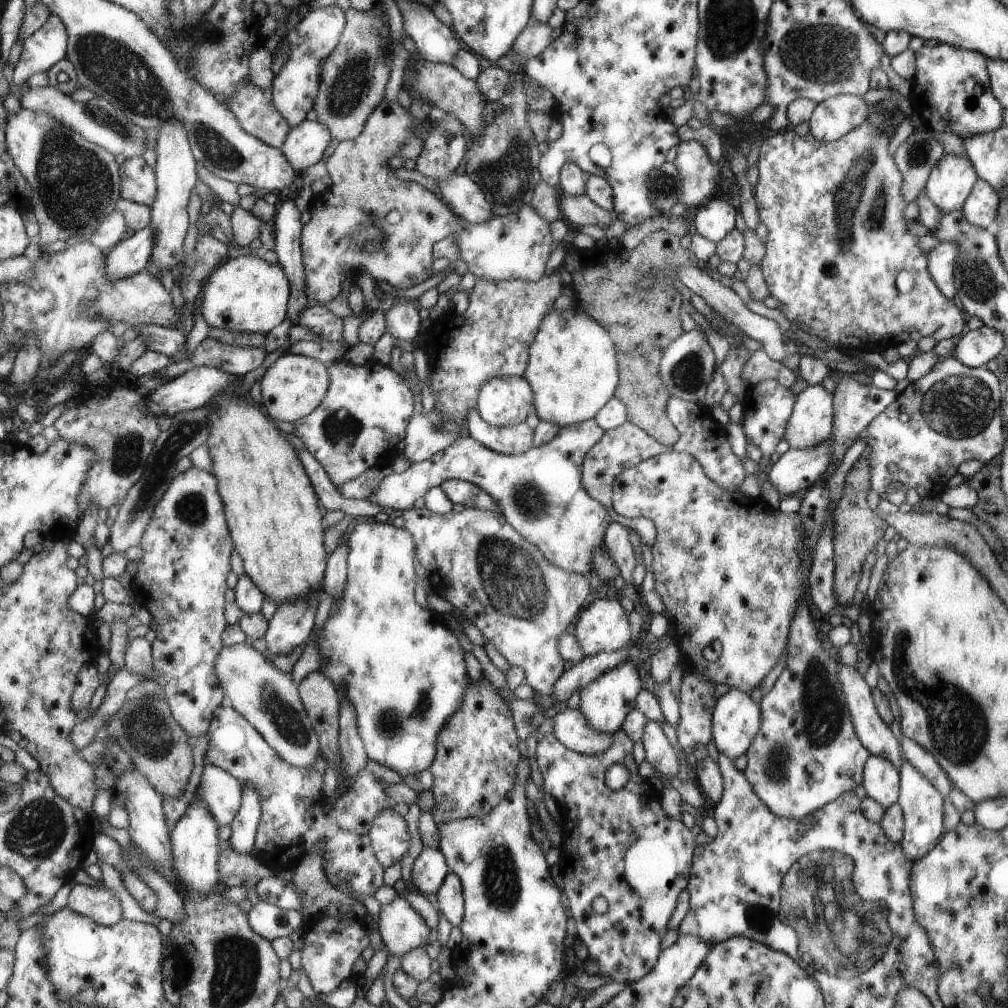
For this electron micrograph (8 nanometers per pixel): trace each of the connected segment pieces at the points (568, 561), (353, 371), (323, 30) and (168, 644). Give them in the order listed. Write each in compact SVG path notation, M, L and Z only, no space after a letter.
M587 419L574 425L561 427L548 443L538 447L531 446L529 450L518 455L496 453L470 436L457 437L452 443L449 443L449 446L438 450L424 461L411 463L399 474L390 473L383 477L375 492L365 499L400 513L411 507L413 502L417 498L421 498L430 488L440 486L447 479L470 482L490 495L502 511L505 520L528 543L538 547L547 562L561 570L589 577L592 555L601 546L603 532L612 522L606 507L597 499L591 498L591 495L587 495L581 483L582 458L587 449L590 449L599 440L601 434L601 427L595 422L595 419Z
M373 358L357 366L335 360L328 370L330 389L324 400L306 417L297 419L293 426L294 435L323 467L337 489L371 466L378 467L381 462L389 464L391 458L397 455L395 446L399 440L404 440L413 400L401 376Z
M333 5L309 11L303 23L286 32L285 40L290 46L288 60L274 74L270 86L272 102L286 119L289 127L299 125L305 120L305 114L313 109L318 94L318 78L321 76L319 61L327 58L338 44L339 35L345 24L345 12L337 5Z
M191 465L186 471L178 473L173 478L169 490L163 495L161 502L156 506L153 518L145 531L142 538L143 555L138 564L138 570L130 578L130 591L132 598L139 604L143 605L152 618L159 621L159 630L157 637L152 643L154 663L151 679L162 688L165 698L168 700L174 717L179 724L192 736L201 736L209 728L210 718L213 716L215 708L223 706L223 689L219 686L217 675L214 671L214 660L220 648L223 648L223 634L227 634L227 594L231 594L231 586L227 586L227 574L231 574L231 554L235 554L234 539L231 538L229 527L227 526L227 517L223 499L218 493L217 480L214 475L207 473Z

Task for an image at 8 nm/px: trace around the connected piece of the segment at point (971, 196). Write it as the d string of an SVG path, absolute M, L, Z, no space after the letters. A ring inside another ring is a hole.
M977 179L963 201L961 215L975 226L989 228L997 216L999 194L990 183Z

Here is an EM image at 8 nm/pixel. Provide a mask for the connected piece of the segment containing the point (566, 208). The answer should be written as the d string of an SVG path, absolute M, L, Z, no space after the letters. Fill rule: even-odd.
M585 193L577 196L561 195L559 210L577 229L584 224L596 224L605 230L611 220L616 218L614 211L606 211L593 204Z

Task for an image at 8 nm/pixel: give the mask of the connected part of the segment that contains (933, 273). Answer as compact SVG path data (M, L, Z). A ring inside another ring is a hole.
M957 242L939 243L926 254L926 269L938 289L947 298L956 293L954 289L954 264L958 254L961 252Z

